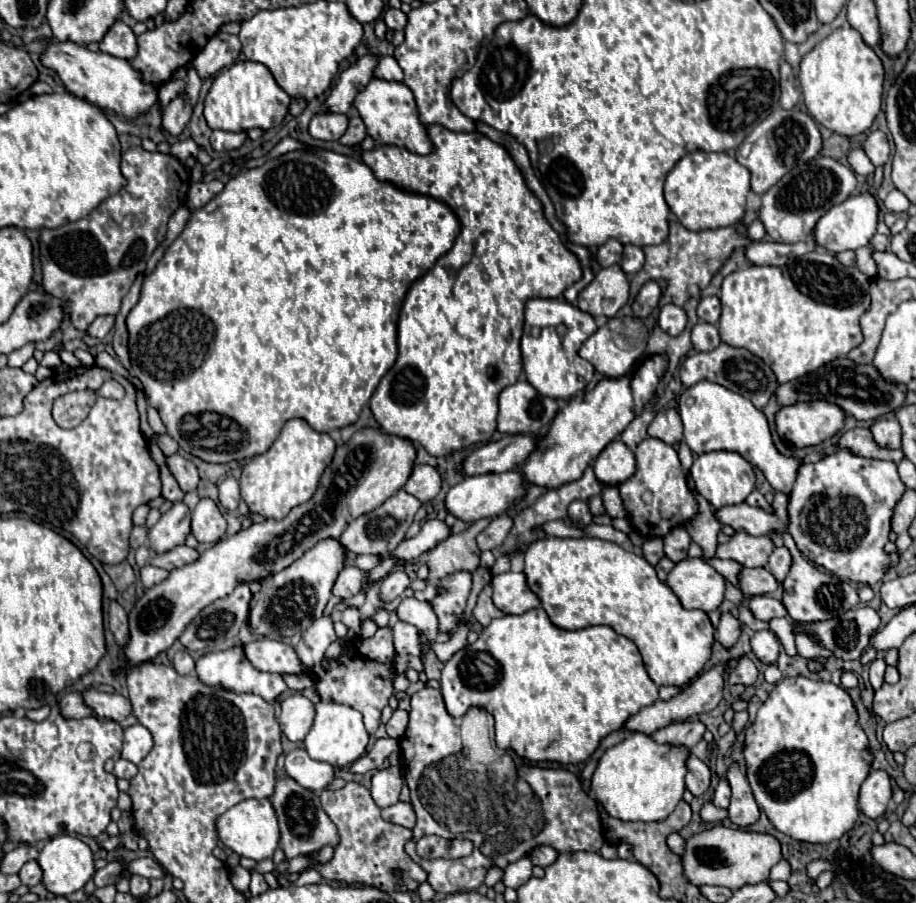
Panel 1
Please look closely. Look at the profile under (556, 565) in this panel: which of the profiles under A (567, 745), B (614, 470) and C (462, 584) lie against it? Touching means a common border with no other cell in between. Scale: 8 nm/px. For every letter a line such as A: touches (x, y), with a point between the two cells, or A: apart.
A: touches (614, 631)
B: apart
C: apart

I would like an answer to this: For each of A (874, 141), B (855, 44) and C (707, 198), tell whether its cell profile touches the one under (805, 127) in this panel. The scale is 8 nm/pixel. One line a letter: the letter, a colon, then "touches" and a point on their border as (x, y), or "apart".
A: apart
B: touches (814, 119)
C: touches (746, 169)

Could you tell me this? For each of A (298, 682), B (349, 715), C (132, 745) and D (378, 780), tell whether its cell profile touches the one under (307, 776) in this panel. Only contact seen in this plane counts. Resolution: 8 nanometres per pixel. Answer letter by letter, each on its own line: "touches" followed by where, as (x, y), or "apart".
A: apart
B: touches (316, 759)
C: apart
D: apart

